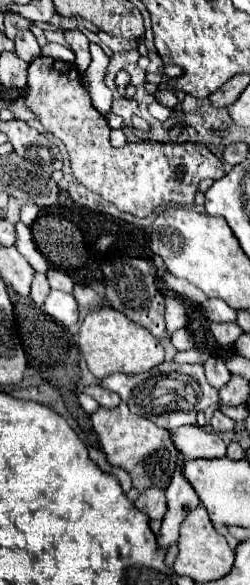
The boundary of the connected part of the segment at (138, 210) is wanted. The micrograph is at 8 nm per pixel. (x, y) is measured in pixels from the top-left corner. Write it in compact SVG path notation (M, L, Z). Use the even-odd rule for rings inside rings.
M39 56L29 64L29 82L25 90L27 106L37 114L41 124L63 140L71 156L75 178L101 194L119 210L137 218L149 216L161 204L193 206L199 182L205 178L219 180L225 176L219 158L205 144L171 144L171 142L135 142L123 148L113 148L109 142L111 128L99 114L87 90L81 86L81 76L73 64ZM177 168L183 168L183 178L177 178Z

